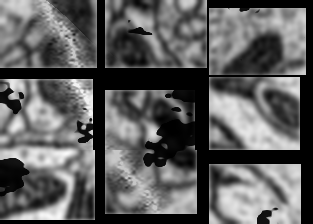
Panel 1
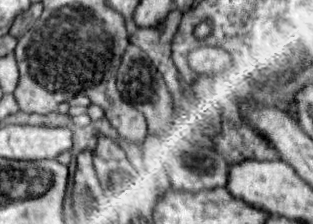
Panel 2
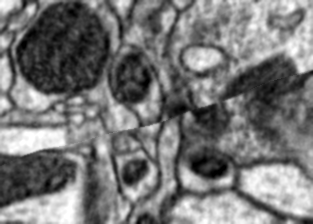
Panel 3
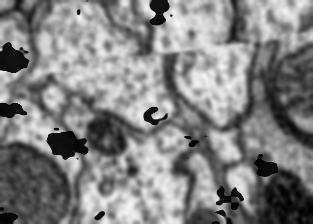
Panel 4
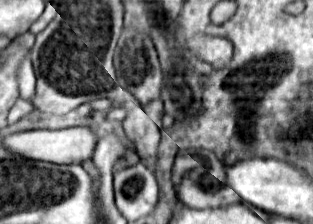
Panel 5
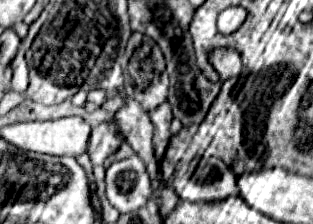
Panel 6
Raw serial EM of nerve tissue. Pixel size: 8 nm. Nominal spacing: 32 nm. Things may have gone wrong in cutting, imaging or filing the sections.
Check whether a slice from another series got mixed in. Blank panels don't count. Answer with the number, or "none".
4

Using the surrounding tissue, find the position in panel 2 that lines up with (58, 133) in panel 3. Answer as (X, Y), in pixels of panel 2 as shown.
(64, 134)

